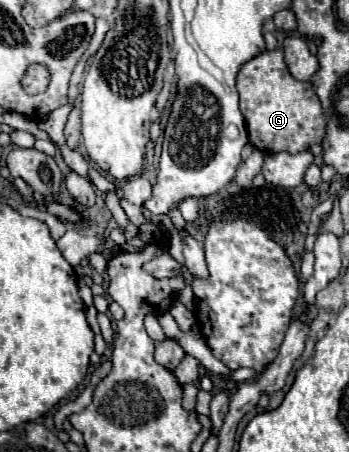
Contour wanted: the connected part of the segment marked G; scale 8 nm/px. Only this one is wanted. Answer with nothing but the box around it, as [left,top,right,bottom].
[236,50,326,152]

